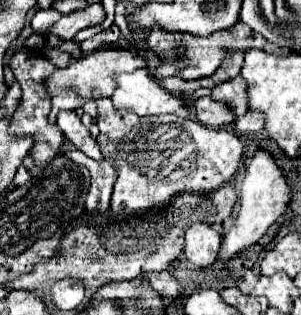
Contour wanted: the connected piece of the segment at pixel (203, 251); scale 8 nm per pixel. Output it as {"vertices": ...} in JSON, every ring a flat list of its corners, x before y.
{"vertices":[[193,224,185,234,185,256,197,268,209,268,217,260,221,232,209,224]]}

